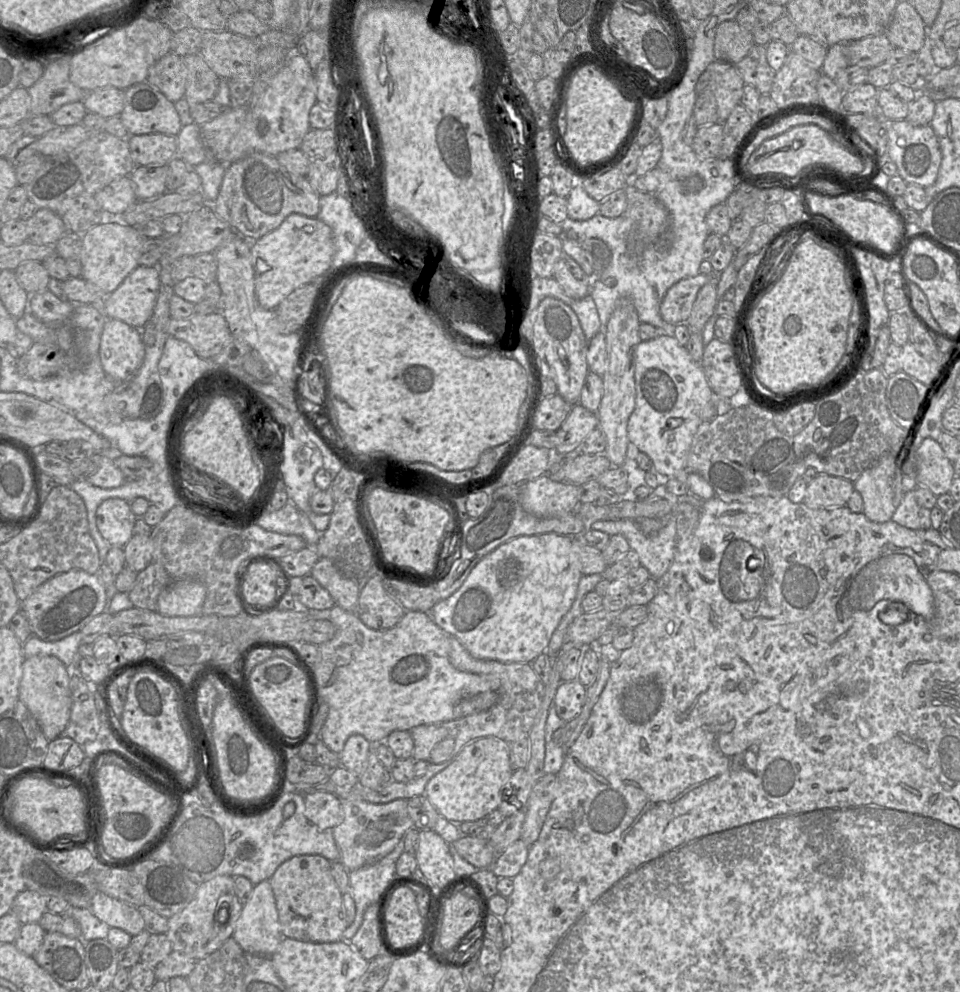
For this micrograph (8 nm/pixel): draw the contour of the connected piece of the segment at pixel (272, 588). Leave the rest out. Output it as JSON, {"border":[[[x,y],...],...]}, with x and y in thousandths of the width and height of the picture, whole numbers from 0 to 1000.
{"border":[[[269,567],[250,579],[249,601],[264,612],[280,609],[289,599],[289,576],[277,567]]]}

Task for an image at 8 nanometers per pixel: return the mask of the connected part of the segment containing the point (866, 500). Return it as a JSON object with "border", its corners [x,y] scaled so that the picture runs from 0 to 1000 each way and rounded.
{"border":[[[922,458],[903,472],[890,486],[899,502],[899,518],[909,526],[928,524],[942,496],[941,477],[930,458]]]}

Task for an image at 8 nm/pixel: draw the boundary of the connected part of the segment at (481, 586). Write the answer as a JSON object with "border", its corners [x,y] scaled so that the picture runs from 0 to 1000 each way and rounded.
{"border":[[[577,536],[541,540],[522,548],[504,560],[494,571],[481,591],[474,598],[463,605],[458,605],[451,611],[448,615],[448,621],[458,633],[475,642],[495,663],[515,665],[523,668],[554,668],[561,660],[568,657],[583,625],[594,615],[606,581],[603,560],[601,558],[601,547],[598,541],[583,539]]]}

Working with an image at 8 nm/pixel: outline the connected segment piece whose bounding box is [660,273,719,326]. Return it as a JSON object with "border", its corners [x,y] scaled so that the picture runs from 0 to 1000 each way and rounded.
{"border":[[[728,275],[723,279],[713,280],[703,285],[700,289],[698,289],[688,307],[688,319],[691,322],[691,324],[699,329],[704,329],[706,327],[715,327],[720,317],[721,309],[728,292],[733,287],[739,285],[740,282],[746,282],[746,295],[747,295],[748,277],[749,276],[733,277]]]}

